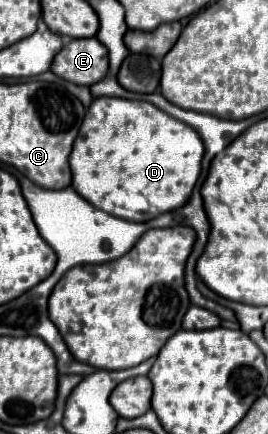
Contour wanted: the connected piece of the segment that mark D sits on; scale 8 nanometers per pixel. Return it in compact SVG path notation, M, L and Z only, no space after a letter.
M98 97L92 101L70 153L72 187L96 209L144 223L190 199L202 171L202 155L198 133L152 103Z

